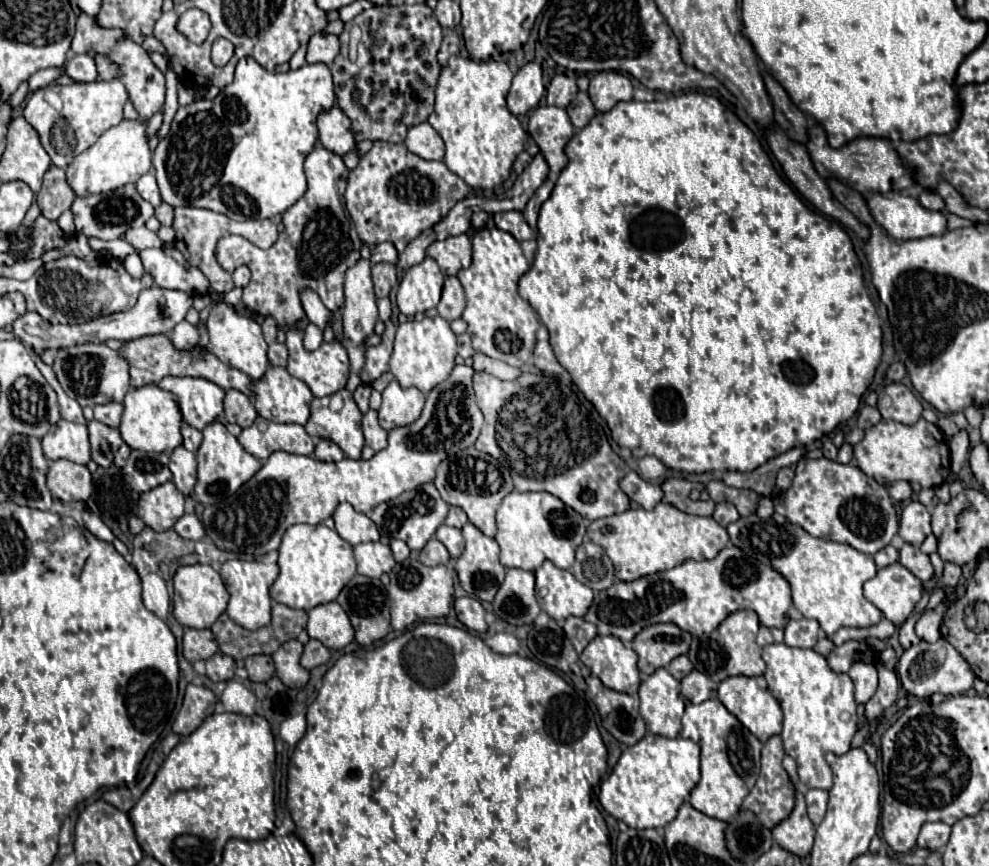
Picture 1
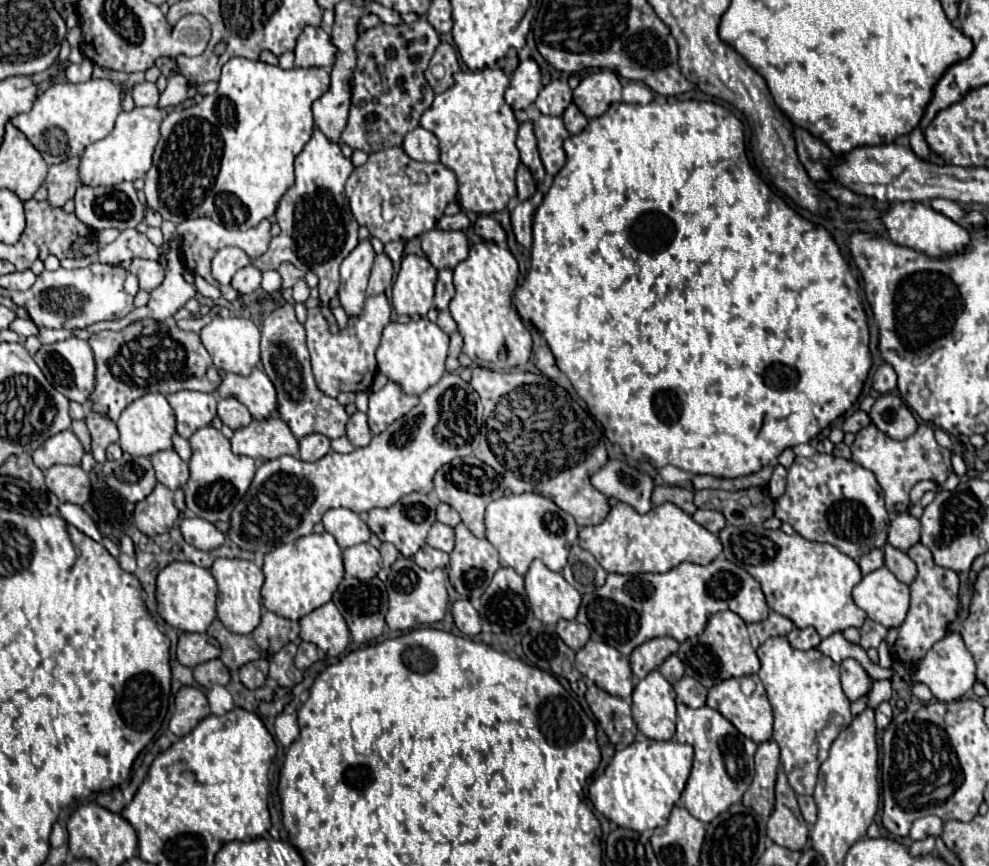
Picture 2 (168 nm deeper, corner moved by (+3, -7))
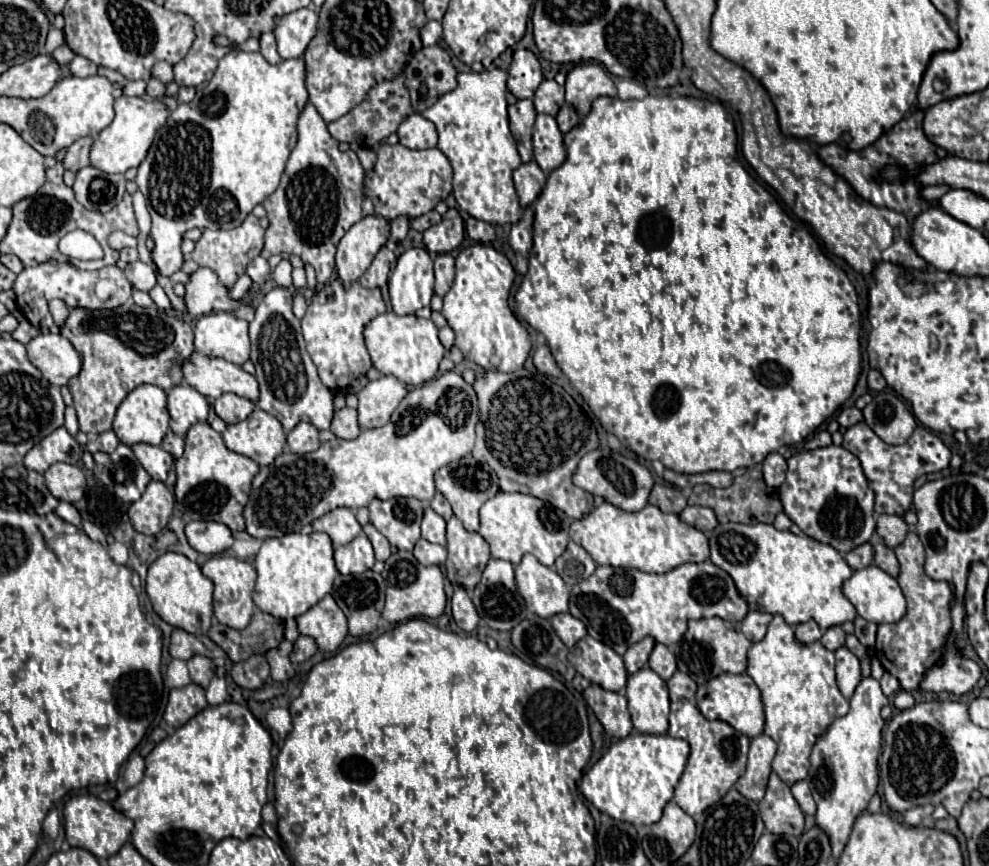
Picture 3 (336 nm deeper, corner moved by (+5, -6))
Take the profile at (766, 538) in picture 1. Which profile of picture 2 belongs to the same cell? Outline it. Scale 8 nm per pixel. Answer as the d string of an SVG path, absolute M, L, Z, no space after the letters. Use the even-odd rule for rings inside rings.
M726 526L718 536L726 560L734 562L736 558L760 582L768 606L792 620L794 626L814 626L826 638L832 632L864 624L866 612L852 600L852 588L862 580L860 566L832 544L810 542L800 534L788 536L782 530L768 530L764 526Z

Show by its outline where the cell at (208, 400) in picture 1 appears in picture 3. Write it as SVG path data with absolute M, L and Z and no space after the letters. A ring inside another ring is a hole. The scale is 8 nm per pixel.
M182 383L180 387L172 387L168 391L168 411L172 419L170 429L184 437L194 423L206 421L210 405L202 393L198 393L188 383Z

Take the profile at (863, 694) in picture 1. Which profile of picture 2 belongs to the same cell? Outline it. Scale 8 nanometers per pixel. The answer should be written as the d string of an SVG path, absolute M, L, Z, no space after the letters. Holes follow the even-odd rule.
M846 658L840 662L840 682L842 682L842 690L850 702L864 696L870 688L870 678L868 678L866 670L854 658Z

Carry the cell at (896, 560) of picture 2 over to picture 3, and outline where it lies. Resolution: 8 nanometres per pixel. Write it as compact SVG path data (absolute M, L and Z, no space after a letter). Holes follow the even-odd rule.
M874 533L870 539L870 545L874 547L874 565L878 565L880 569L884 569L886 573L890 573L892 577L900 575L900 563L894 555L894 551L890 547L884 545L884 541Z

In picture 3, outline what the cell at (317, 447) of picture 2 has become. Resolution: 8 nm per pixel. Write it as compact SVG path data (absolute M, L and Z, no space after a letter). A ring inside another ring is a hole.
M298 423L290 433L288 433L288 447L292 453L306 455L312 453L320 447L318 439L318 429L312 427L312 423Z

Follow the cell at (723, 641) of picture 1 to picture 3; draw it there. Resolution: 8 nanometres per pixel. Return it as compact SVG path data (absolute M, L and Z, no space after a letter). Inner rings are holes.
M720 617L692 621L688 623L688 631L682 637L682 641L676 643L674 647L674 653L678 659L678 671L688 673L698 685L718 677L720 673L744 673L748 665L746 653L750 645L752 643L744 637L738 623L730 623Z

